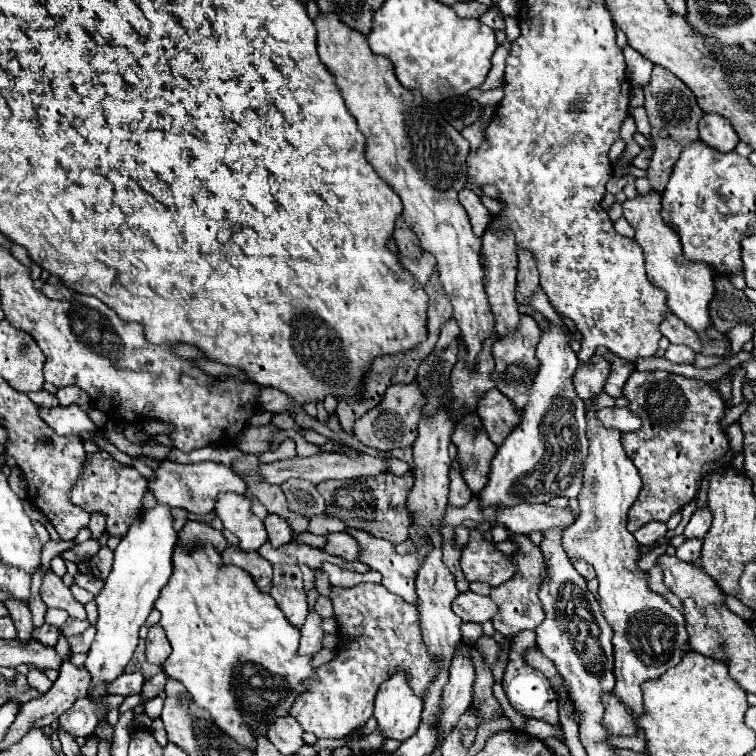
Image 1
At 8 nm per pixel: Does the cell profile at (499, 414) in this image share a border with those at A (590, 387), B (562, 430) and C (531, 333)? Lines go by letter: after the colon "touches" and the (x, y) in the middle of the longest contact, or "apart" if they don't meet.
A: apart
B: touches (512, 429)
C: touches (507, 398)

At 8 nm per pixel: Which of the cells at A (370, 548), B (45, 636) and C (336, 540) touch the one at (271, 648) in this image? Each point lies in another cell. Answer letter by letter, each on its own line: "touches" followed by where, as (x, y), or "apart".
A: apart
B: apart
C: apart

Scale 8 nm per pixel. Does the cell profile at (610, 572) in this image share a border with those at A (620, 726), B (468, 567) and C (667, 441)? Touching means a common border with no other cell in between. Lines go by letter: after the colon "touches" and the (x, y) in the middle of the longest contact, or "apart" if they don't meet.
A: touches (624, 706)
B: apart
C: touches (640, 480)

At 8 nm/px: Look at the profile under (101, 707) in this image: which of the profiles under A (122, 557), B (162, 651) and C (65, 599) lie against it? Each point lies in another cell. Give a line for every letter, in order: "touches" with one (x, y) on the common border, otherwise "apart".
A: touches (97, 699)
B: apart
C: apart

